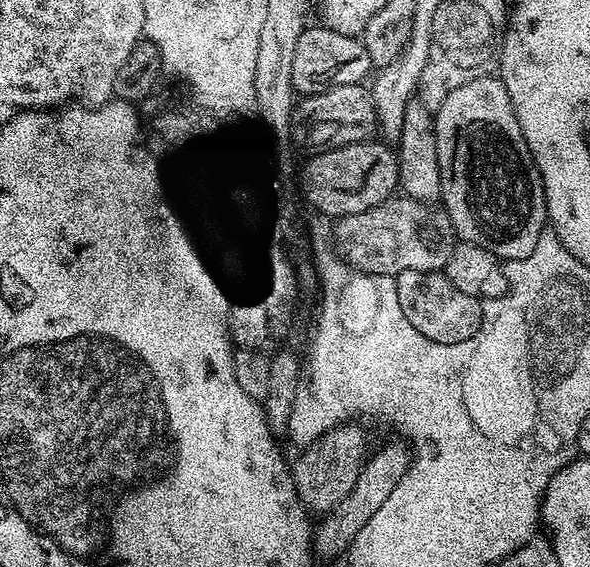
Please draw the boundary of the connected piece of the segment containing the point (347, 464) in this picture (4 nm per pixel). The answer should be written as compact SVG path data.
M356 423L345 424L327 431L310 447L303 448L298 457L289 462L290 475L298 499L309 512L326 515L338 507L352 491L364 462L363 428Z

